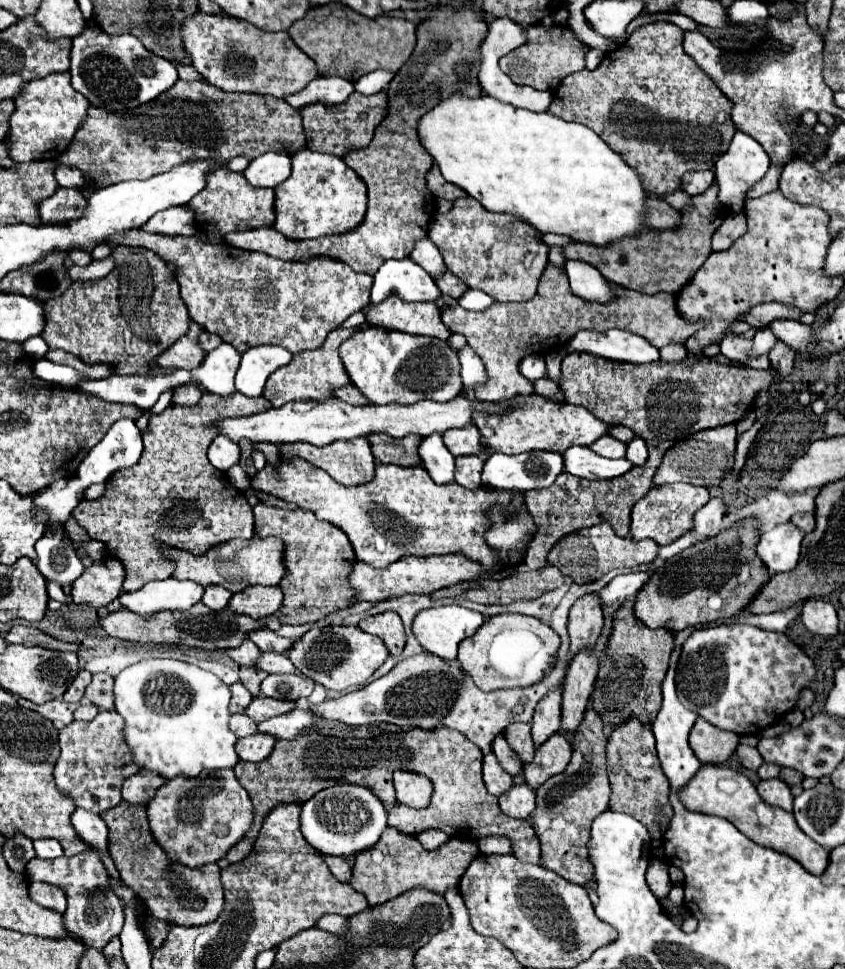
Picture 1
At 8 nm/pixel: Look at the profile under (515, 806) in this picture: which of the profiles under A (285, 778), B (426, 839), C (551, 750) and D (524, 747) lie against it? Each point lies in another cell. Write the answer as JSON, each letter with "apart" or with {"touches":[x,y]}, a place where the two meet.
{"A":{"touches":[506,813]},"B":"apart","C":{"touches":[529,786]},"D":"apart"}

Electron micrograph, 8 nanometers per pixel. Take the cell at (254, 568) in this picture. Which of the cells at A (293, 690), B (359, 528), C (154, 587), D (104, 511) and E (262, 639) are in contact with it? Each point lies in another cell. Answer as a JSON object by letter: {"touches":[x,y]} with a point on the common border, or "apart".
{"A":"apart","B":"apart","C":{"touches":[188,580]},"D":{"touches":[193,551]},"E":"apart"}

